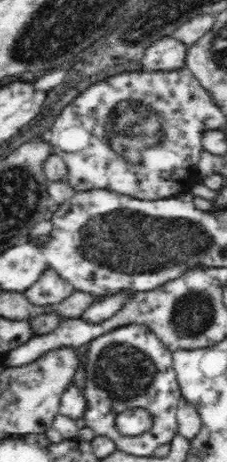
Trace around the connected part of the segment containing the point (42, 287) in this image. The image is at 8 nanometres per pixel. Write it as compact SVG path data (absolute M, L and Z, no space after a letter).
M46 267L39 279L23 293L30 303L38 306L58 304L68 298L75 288L54 269Z

